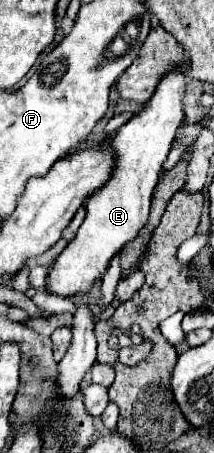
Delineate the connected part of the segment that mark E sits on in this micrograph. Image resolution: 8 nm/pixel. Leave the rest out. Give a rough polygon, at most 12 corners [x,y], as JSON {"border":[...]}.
{"border":[[167,70],[111,136],[111,178],[47,278],[85,294],[147,222],[185,120],[185,70]]}

